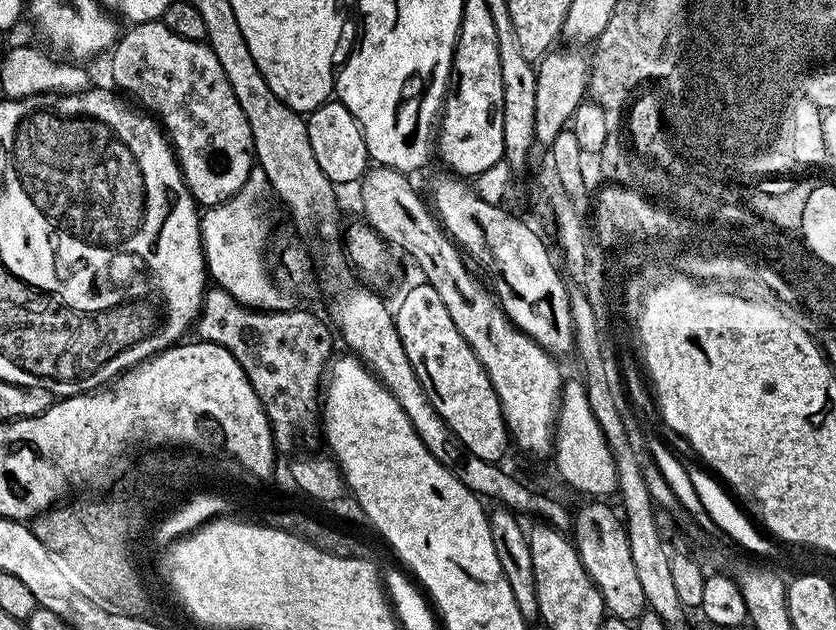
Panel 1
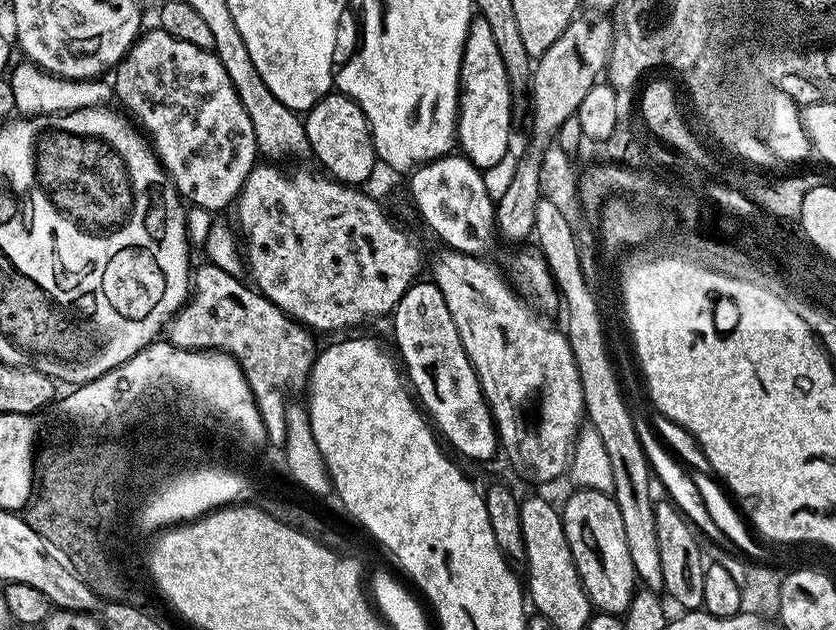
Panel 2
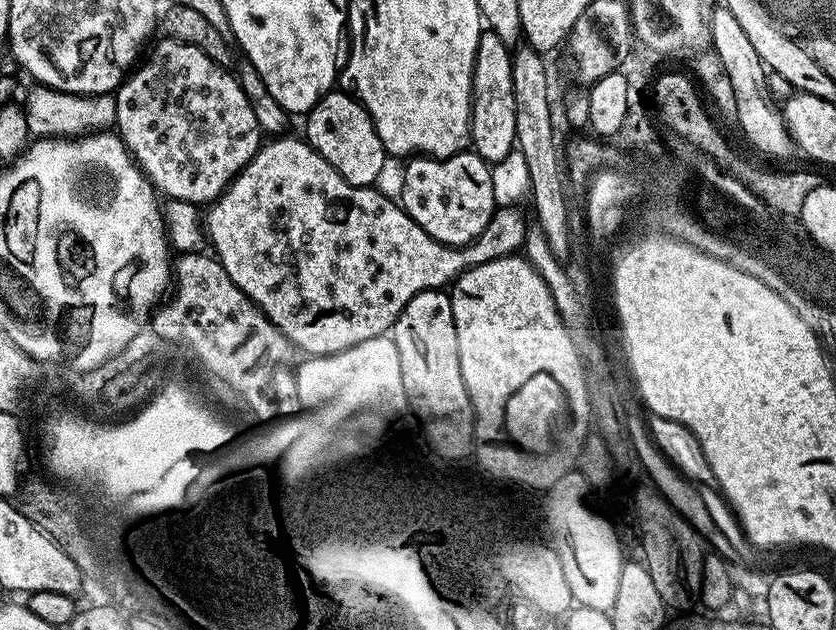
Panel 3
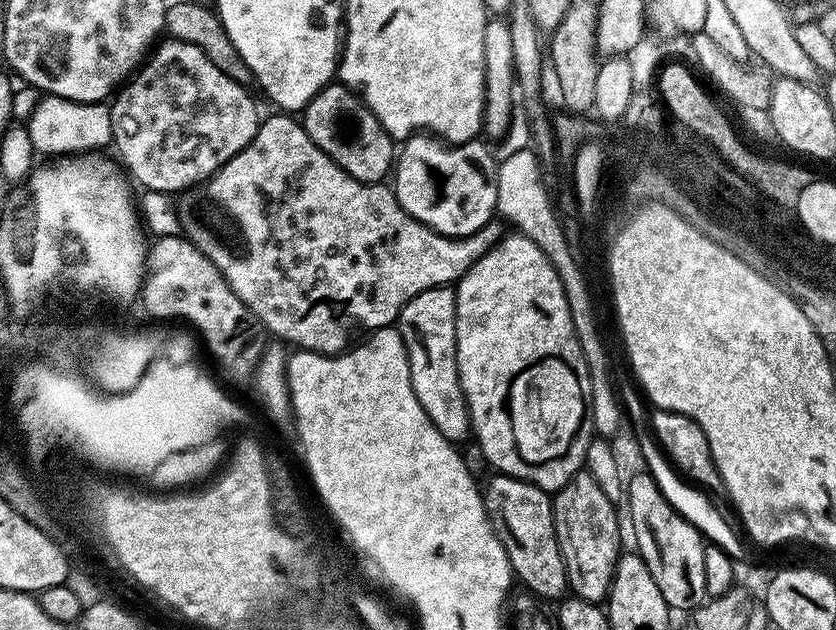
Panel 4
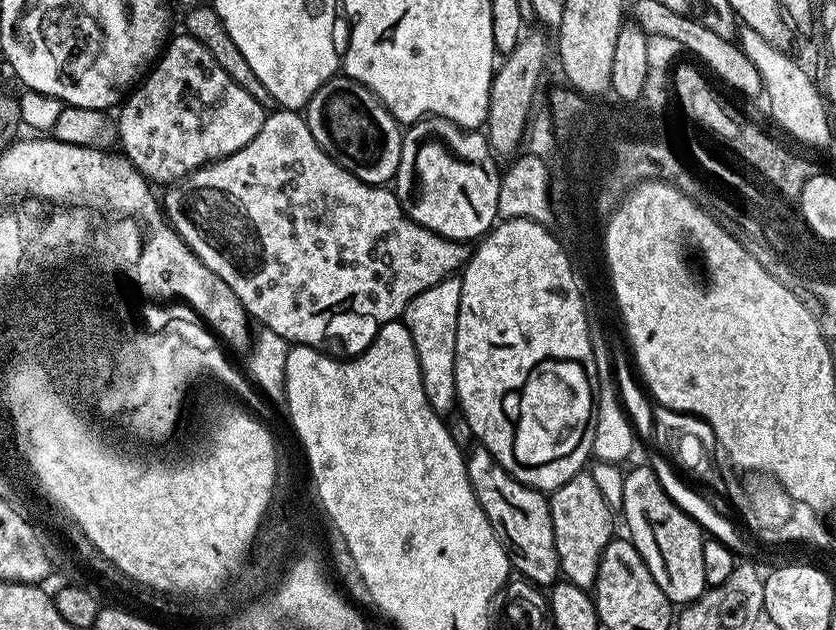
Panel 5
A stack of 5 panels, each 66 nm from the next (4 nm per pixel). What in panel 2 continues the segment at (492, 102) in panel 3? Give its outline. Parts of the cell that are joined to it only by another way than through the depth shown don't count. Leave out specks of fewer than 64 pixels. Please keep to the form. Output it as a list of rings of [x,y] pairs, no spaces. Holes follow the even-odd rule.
[[[481,19],[475,21],[474,27],[466,34],[464,53],[460,63],[460,107],[456,113],[456,138],[459,151],[478,169],[489,168],[510,151],[508,144],[512,140],[512,99],[514,93],[506,78],[506,66],[502,62],[502,54],[498,54],[498,45],[494,42],[494,34]]]

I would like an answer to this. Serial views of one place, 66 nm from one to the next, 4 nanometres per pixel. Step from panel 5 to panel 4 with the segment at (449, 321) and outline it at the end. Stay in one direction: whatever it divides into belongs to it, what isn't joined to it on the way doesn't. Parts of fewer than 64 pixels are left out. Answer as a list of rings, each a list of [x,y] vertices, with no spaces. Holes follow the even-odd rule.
[[[451,287],[418,294],[400,312],[398,327],[410,362],[410,382],[422,410],[447,440],[463,442],[470,436],[468,404],[456,369],[456,294]]]

